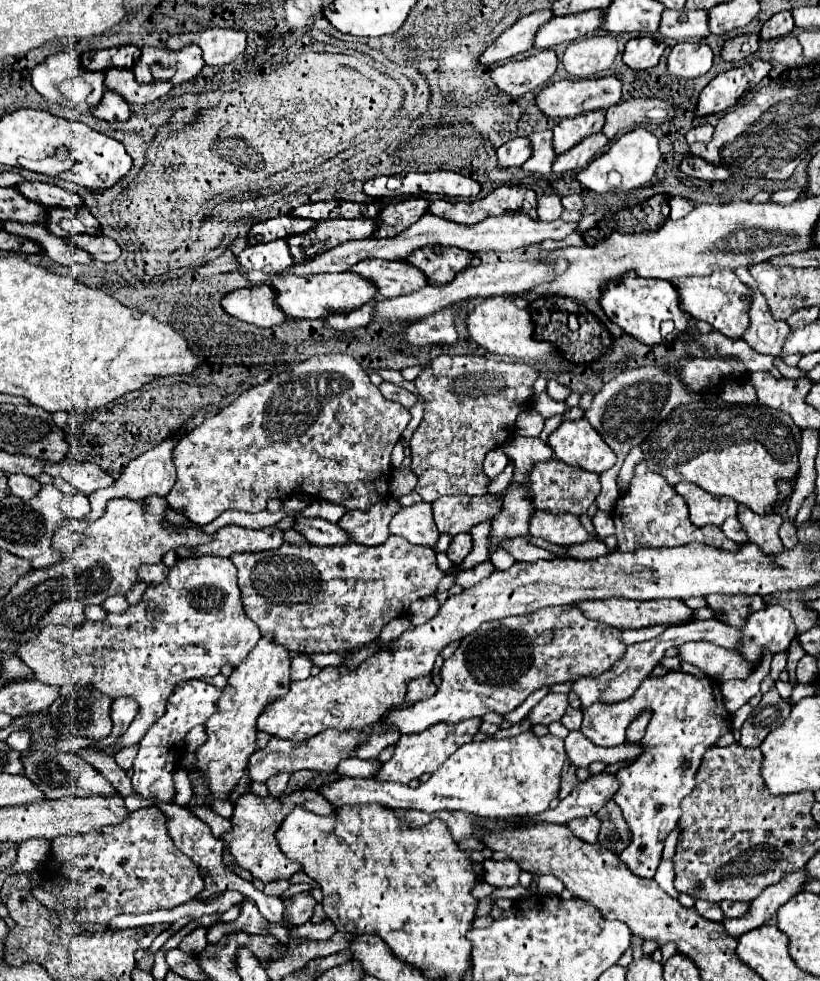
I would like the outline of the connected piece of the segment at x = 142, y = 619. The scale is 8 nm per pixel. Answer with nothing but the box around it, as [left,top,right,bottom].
[17,555,259,757]

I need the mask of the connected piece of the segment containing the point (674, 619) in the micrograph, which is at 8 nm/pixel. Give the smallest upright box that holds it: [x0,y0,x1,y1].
[577,599,693,631]

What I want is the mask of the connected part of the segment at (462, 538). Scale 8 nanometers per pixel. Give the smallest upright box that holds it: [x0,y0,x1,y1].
[447,533,473,565]

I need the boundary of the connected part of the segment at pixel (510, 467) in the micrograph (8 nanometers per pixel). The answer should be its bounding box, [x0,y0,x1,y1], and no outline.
[488,461,514,494]

